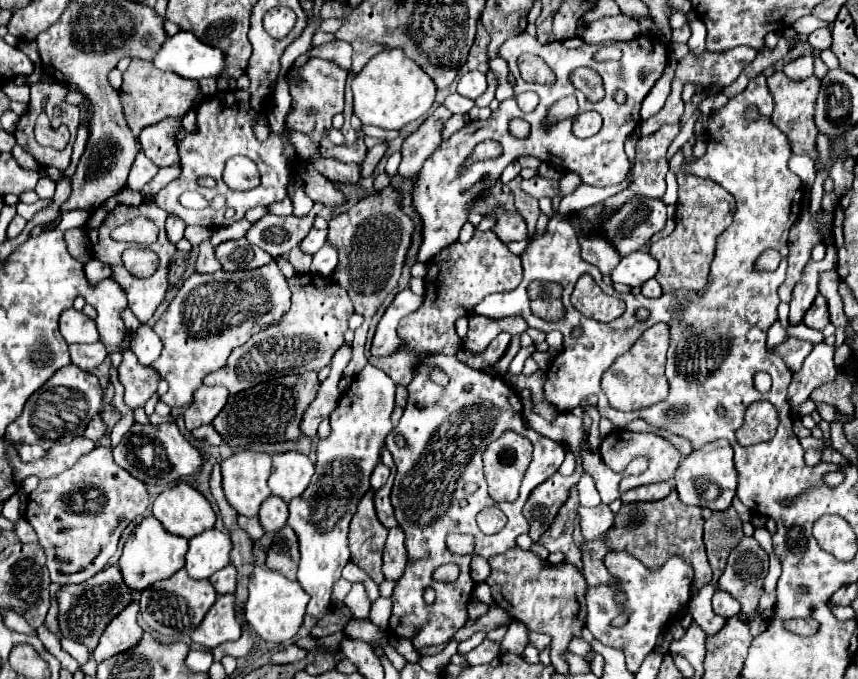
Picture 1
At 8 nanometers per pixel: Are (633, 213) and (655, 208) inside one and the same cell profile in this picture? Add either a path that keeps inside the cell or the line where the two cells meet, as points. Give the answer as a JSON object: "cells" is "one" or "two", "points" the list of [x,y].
{"cells":"one","points":[[649,208]]}

